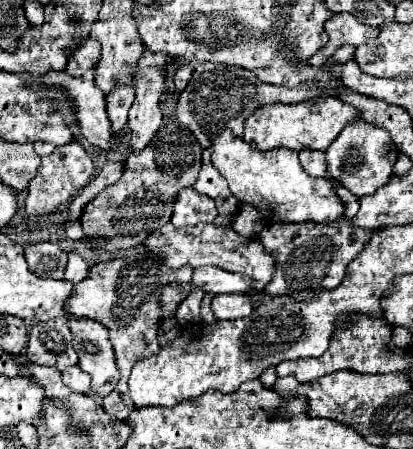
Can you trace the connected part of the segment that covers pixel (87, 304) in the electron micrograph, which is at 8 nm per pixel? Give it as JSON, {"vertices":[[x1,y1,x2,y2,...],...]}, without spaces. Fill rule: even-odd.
{"vertices":[[137,249,129,251,129,255,125,257,101,261,91,267,87,279,73,287,73,297,65,303,65,309,73,311,73,315,87,315,89,319,93,317,109,329,109,339,115,347,115,357,121,369,121,379,113,393,103,399,103,409,111,417,121,421,125,421,135,411,135,405,127,389,131,367,137,361,153,357,157,355,157,351,161,351,157,343,157,323,163,319,159,305,161,291,167,285,183,287,185,283,189,283,193,275,193,267,181,267,173,271,171,267,165,267,165,263,161,263,159,257,161,255,153,255,151,251]]}

